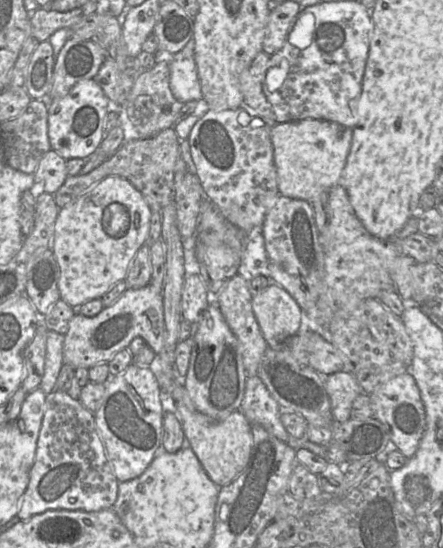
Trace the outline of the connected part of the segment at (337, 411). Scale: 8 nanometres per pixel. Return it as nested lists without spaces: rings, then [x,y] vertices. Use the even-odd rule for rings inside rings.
[[[340,371],[325,376],[324,386],[330,399],[331,412],[335,421],[348,421],[354,399],[364,393],[358,381],[353,375]]]

